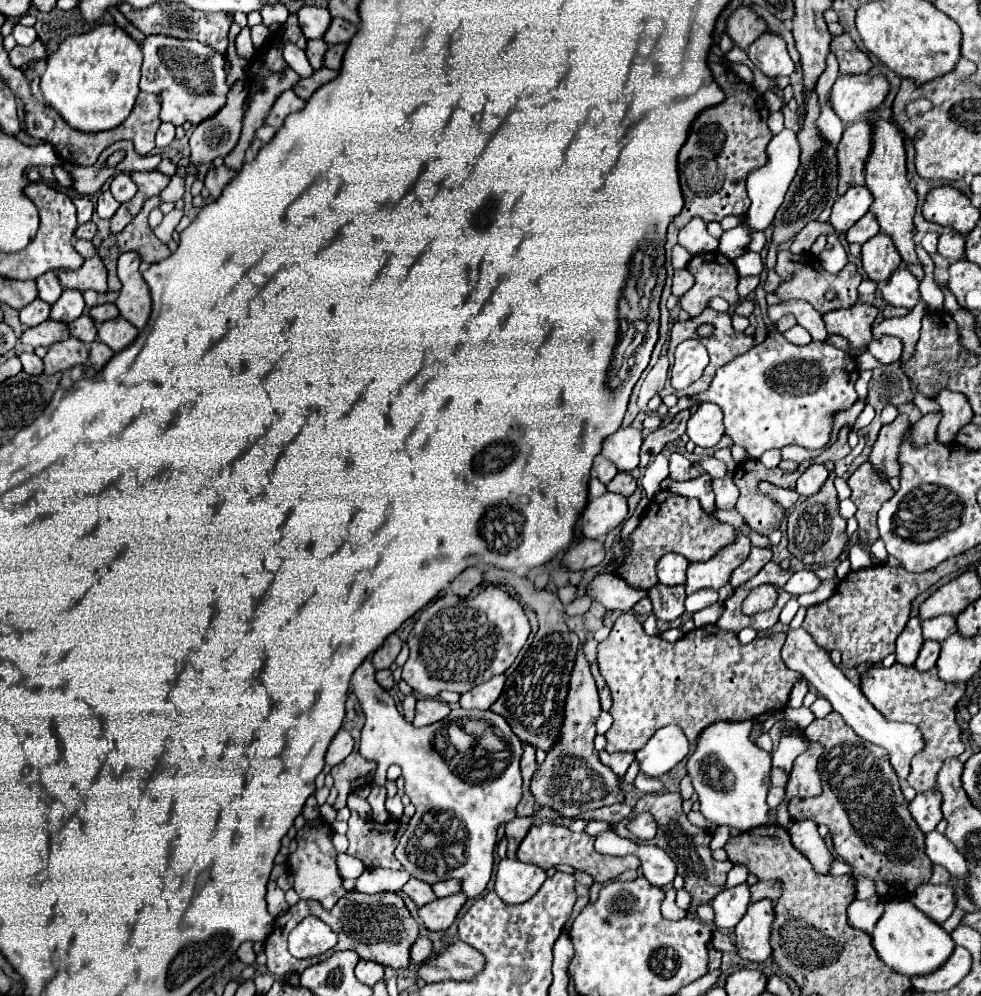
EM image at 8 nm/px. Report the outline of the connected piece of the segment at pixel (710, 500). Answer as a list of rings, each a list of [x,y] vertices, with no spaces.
[[[701,474],[693,480],[677,482],[666,478],[660,485],[661,490],[671,490],[681,496],[697,496],[701,500],[701,508],[715,518],[715,494],[712,490],[712,478],[709,474]]]

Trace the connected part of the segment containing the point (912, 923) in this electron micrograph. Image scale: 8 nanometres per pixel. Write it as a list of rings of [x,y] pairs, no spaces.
[[[887,900],[885,914],[877,922],[873,934],[873,948],[879,958],[895,972],[905,976],[927,976],[941,968],[953,954],[955,942],[939,924],[929,920],[921,910],[917,910],[909,900]]]

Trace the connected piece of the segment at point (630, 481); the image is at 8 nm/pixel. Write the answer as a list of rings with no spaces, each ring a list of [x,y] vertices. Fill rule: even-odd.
[[[618,472],[617,476],[607,484],[609,492],[621,494],[625,498],[630,497],[635,492],[635,488],[637,488],[637,482],[629,472]]]

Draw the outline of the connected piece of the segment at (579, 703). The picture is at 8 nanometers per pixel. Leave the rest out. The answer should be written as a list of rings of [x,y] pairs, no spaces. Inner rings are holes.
[[[579,646],[577,660],[575,660],[571,680],[569,680],[569,692],[565,698],[563,724],[559,730],[559,738],[549,748],[545,762],[537,766],[531,786],[529,786],[535,798],[535,804],[539,808],[547,806],[565,818],[575,818],[587,810],[623,802],[623,792],[619,788],[615,772],[609,766],[601,764],[599,754],[593,748],[595,720],[599,716],[599,710],[601,710],[599,694],[597,694],[597,686],[589,670],[589,660],[585,658],[583,646]]]

